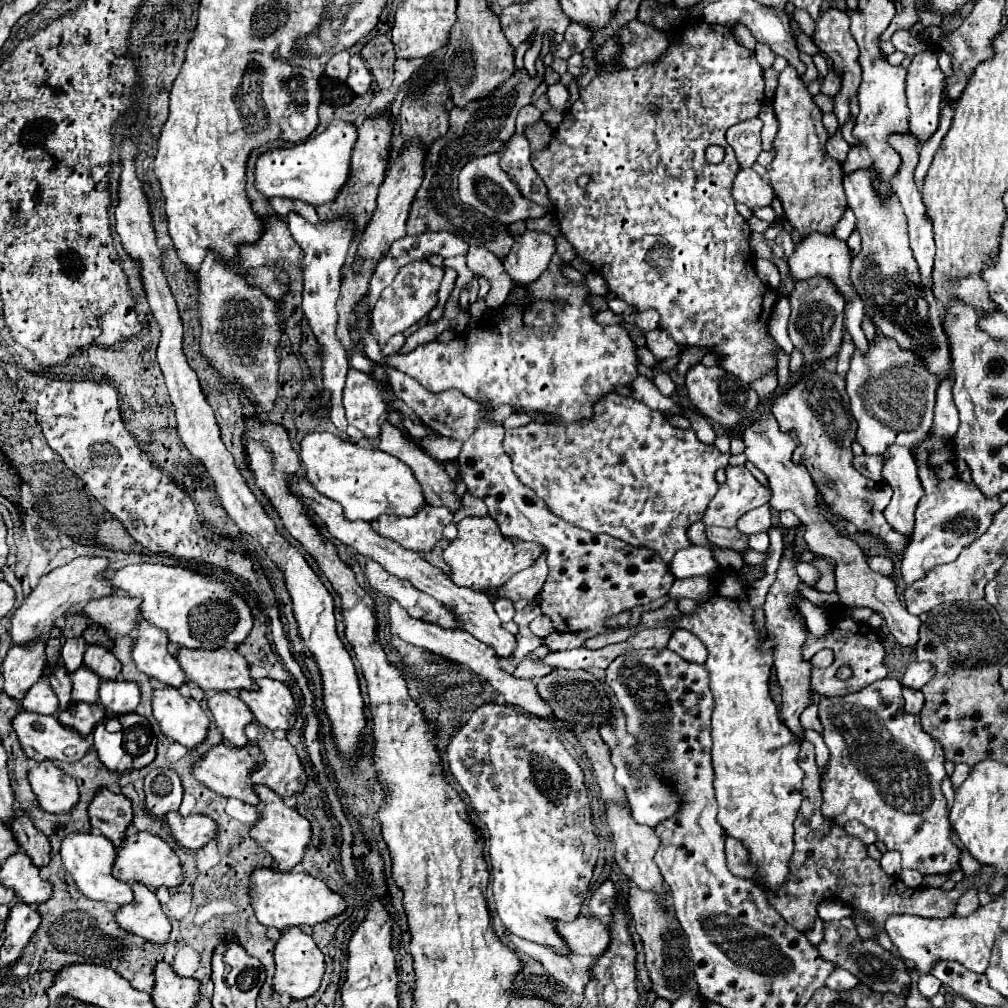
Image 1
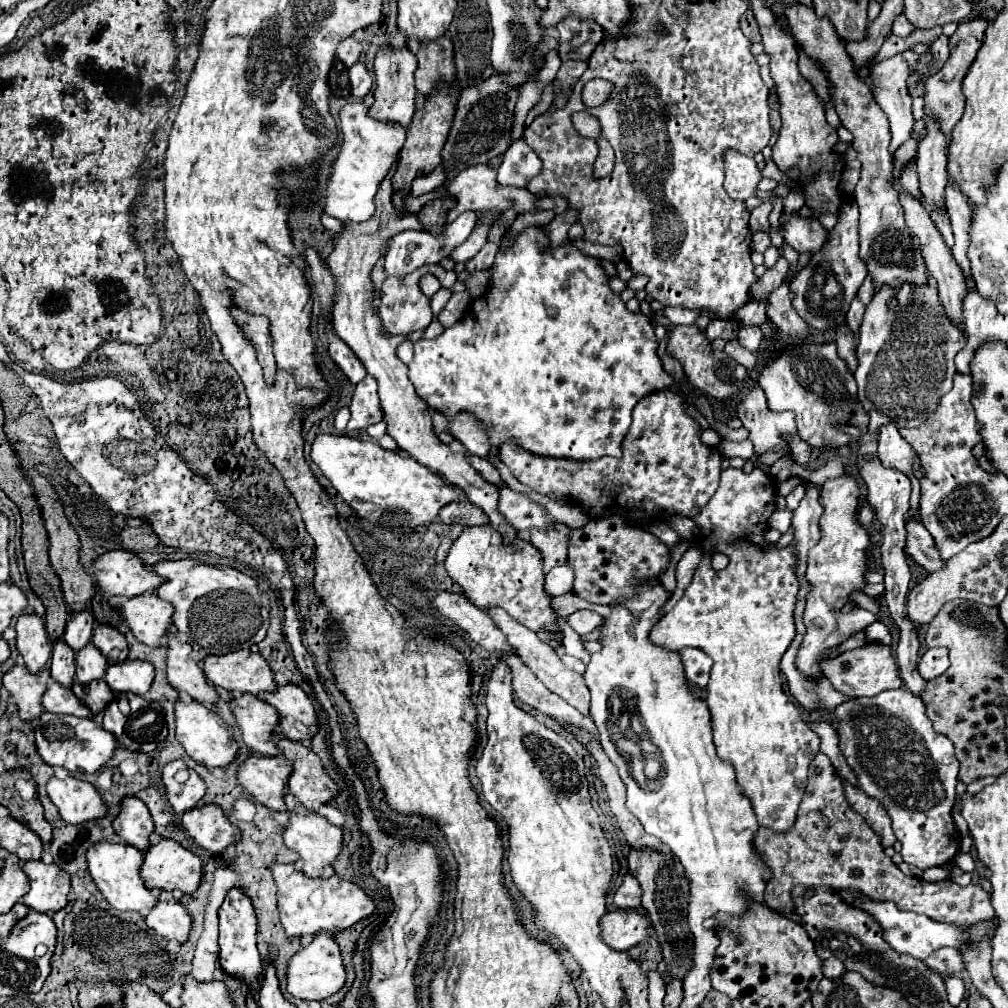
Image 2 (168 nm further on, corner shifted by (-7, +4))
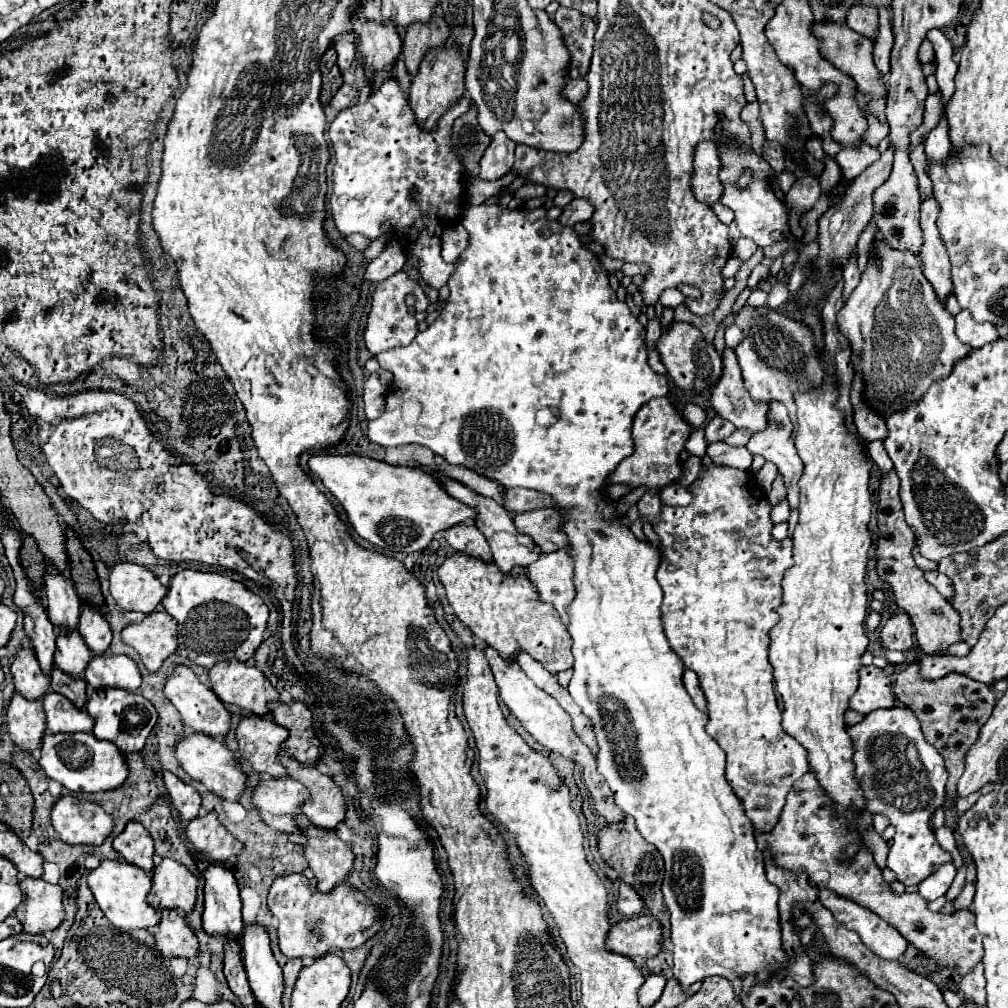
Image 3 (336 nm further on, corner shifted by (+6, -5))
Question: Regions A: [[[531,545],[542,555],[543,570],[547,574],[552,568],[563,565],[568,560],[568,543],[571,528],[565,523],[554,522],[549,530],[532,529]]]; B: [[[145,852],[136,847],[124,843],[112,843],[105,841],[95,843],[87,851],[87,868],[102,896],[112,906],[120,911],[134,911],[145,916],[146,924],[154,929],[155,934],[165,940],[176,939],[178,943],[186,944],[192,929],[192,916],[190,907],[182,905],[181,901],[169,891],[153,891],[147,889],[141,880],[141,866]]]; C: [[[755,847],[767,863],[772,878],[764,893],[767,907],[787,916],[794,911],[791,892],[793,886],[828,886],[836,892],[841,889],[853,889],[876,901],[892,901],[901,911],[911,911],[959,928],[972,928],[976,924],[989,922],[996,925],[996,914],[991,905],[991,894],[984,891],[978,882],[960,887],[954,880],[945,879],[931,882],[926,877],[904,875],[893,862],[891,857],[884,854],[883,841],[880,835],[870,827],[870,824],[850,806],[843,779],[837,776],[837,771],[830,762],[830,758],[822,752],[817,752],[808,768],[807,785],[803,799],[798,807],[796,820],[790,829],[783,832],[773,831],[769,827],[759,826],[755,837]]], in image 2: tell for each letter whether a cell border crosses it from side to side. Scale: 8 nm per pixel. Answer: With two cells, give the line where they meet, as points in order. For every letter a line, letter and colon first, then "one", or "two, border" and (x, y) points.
A: one
B: two, border (157, 892), (155, 904), (144, 915)
C: one

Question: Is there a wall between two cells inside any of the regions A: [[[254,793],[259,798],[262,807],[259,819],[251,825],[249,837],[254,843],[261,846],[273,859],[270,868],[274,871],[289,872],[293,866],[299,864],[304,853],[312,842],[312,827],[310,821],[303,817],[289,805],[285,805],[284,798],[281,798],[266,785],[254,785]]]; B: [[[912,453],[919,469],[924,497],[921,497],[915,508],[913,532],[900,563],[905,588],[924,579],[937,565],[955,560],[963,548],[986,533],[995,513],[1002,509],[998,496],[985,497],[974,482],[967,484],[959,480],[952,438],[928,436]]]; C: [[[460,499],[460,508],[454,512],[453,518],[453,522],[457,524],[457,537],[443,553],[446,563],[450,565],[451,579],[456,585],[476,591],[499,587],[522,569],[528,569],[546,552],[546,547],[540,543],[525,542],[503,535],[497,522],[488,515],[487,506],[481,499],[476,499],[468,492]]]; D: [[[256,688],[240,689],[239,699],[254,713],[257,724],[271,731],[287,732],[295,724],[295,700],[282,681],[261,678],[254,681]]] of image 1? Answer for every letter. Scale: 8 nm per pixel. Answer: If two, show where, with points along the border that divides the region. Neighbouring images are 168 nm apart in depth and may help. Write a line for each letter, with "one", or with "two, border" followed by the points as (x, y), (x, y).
A: one
B: one
C: two, border (487, 514), (465, 516), (456, 523)
D: one

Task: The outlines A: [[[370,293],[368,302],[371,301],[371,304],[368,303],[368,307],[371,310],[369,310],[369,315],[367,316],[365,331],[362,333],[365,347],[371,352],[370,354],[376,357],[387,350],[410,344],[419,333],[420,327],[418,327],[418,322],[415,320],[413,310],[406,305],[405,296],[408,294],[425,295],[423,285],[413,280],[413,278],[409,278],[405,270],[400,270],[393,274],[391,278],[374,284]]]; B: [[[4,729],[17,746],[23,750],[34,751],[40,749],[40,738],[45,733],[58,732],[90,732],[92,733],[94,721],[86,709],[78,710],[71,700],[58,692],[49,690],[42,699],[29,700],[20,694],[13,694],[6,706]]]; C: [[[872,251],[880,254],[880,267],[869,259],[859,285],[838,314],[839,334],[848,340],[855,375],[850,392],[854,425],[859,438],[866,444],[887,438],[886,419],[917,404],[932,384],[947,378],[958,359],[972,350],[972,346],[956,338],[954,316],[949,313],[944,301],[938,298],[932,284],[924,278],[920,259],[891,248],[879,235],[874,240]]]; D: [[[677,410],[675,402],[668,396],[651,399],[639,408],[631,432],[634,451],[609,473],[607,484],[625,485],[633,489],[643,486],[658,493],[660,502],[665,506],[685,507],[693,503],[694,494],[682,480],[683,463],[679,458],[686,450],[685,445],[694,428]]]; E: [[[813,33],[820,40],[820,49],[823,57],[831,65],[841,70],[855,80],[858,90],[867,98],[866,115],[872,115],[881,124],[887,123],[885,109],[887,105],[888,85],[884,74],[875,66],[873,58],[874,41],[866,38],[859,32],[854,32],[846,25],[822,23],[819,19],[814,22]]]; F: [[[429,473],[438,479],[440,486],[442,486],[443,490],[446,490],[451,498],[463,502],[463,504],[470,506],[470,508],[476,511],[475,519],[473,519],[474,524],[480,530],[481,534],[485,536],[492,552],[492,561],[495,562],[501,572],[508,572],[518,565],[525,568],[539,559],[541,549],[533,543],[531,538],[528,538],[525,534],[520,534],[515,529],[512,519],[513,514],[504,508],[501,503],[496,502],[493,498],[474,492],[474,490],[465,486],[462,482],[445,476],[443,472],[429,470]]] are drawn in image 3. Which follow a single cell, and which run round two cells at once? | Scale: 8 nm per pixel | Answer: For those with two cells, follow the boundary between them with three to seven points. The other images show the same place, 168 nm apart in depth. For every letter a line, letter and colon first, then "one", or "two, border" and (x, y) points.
A: one
B: two, border (42, 699), (44, 715), (47, 731)
C: two, border (855, 376), (859, 378), (860, 395), (863, 401), (874, 412), (885, 419)
D: one
E: one
F: one

